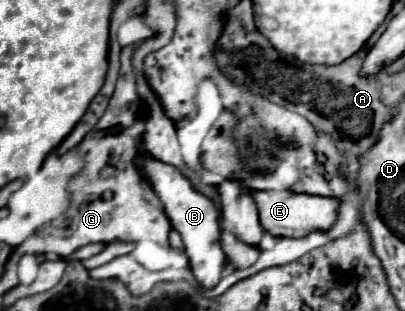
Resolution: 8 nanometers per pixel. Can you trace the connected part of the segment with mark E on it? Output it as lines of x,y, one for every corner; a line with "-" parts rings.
251,191
261,227
275,237
303,237
313,229
331,229
337,217
337,201
331,197
297,195
291,191

